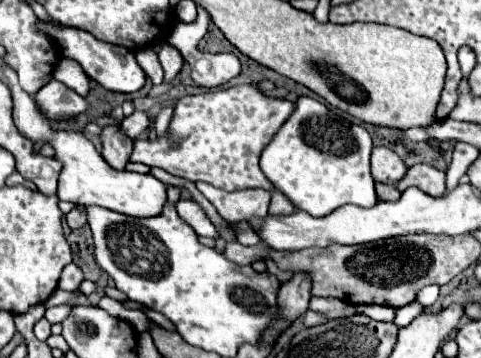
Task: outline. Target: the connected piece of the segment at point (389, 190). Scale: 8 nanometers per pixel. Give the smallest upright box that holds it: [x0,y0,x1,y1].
[376,183,400,201]

